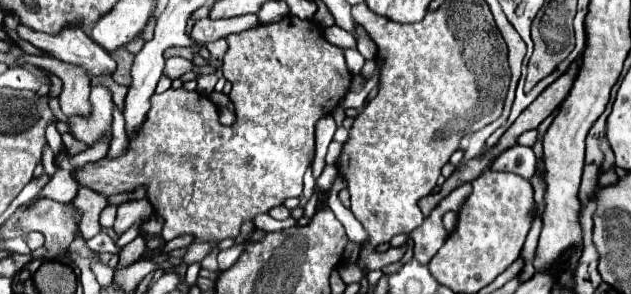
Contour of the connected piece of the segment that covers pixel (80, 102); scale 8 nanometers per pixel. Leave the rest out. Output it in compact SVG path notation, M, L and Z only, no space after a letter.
M21 55L17 59L19 65L39 65L51 73L55 73L63 81L63 91L59 95L61 109L67 117L71 115L87 115L89 105L89 93L91 93L91 75L85 67L75 63L65 63L55 57L35 57L35 55Z

